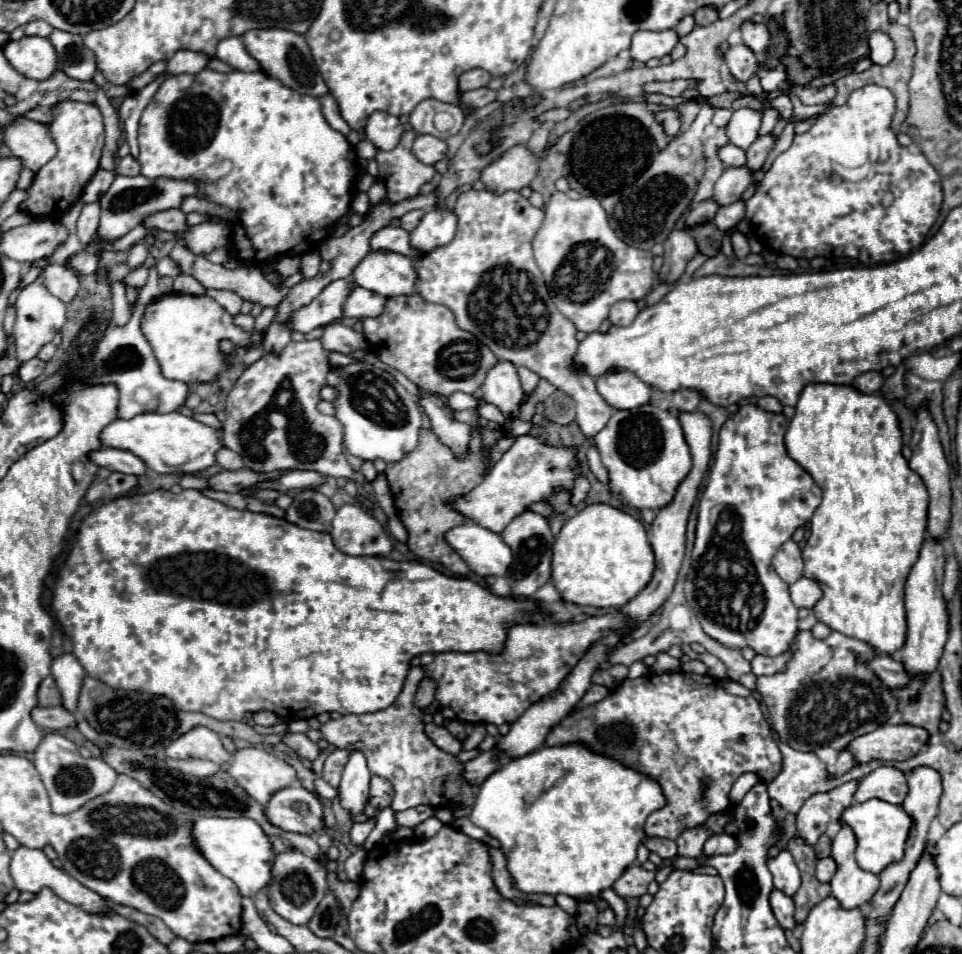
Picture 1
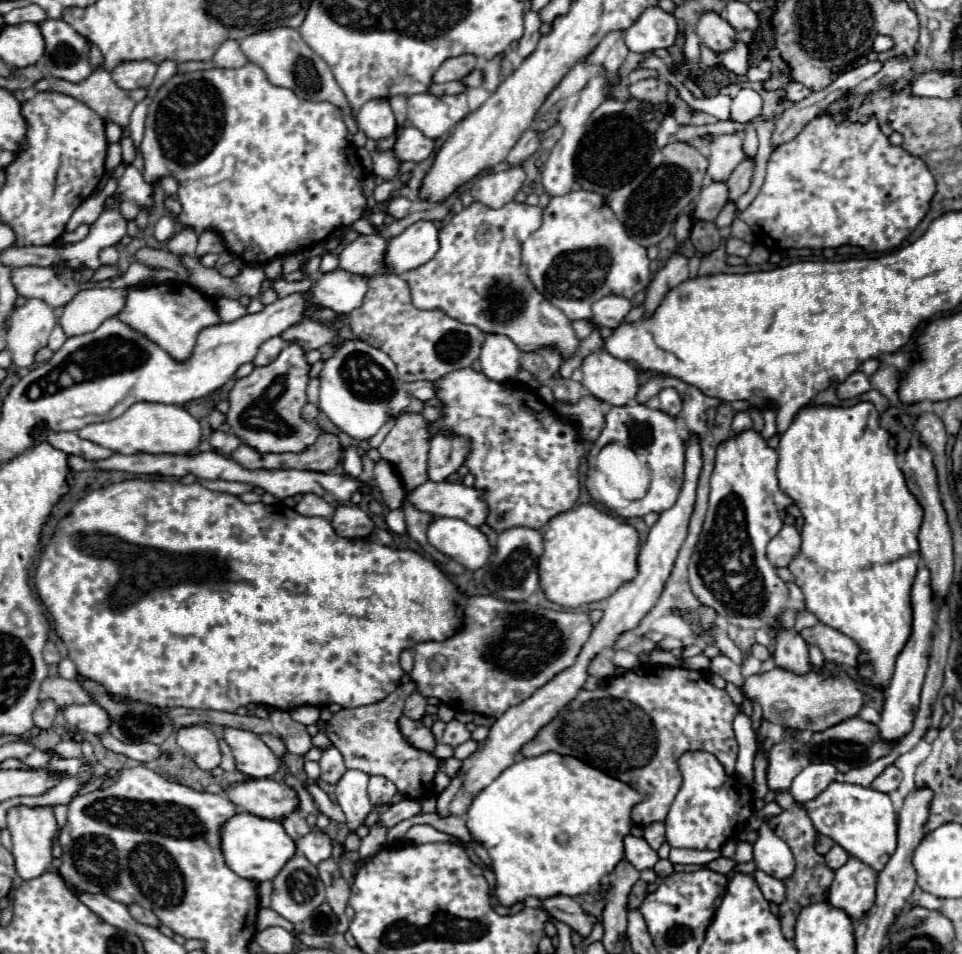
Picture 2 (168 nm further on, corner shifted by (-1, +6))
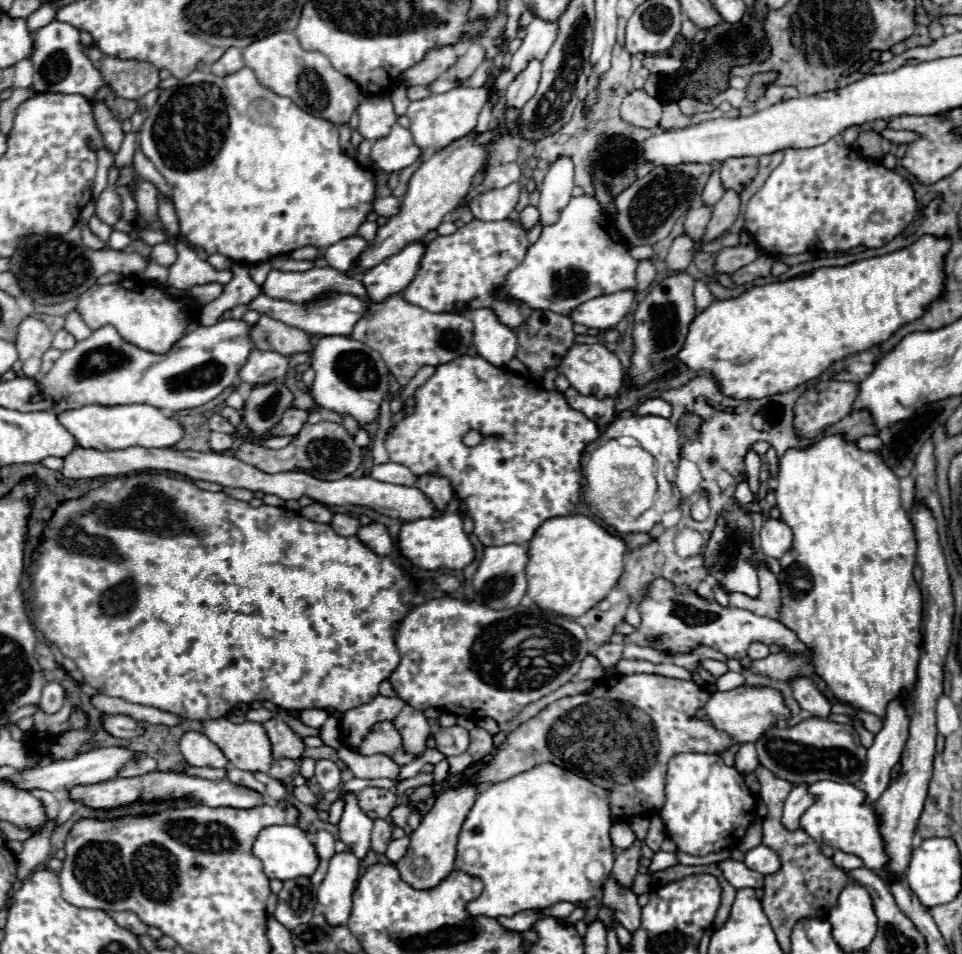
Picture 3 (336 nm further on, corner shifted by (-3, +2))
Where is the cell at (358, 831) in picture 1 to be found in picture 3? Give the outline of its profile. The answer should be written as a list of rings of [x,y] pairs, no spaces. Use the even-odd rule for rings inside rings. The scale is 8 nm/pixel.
[[[344,850],[334,854],[328,866],[328,874],[318,886],[318,904],[328,924],[346,924],[352,908],[352,892],[360,874],[360,862],[354,852]]]

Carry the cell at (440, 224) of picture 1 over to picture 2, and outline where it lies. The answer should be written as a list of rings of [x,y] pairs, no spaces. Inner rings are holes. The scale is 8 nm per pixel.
[[[416,222],[402,234],[388,240],[384,266],[388,272],[404,274],[426,264],[438,248],[438,228],[432,222]]]

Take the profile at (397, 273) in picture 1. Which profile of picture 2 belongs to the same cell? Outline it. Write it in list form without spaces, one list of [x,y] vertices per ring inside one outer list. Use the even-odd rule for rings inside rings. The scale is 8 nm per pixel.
[[[378,234],[358,236],[354,242],[344,246],[344,250],[338,254],[338,262],[342,270],[372,278],[376,272],[386,272],[382,262],[384,252],[386,240],[382,236]]]

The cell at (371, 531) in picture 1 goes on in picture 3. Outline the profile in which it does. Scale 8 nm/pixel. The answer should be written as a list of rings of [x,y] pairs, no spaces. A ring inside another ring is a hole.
[[[334,514],[330,526],[332,526],[334,532],[338,532],[340,536],[354,536],[354,534],[358,534],[360,522],[358,522],[354,516],[348,516],[348,514]]]

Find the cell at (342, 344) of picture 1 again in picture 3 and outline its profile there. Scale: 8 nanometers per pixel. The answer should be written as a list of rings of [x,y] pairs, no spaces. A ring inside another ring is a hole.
[[[260,316],[260,320],[254,324],[252,340],[258,350],[274,350],[282,352],[284,356],[312,352],[312,342],[306,332],[268,316]]]

